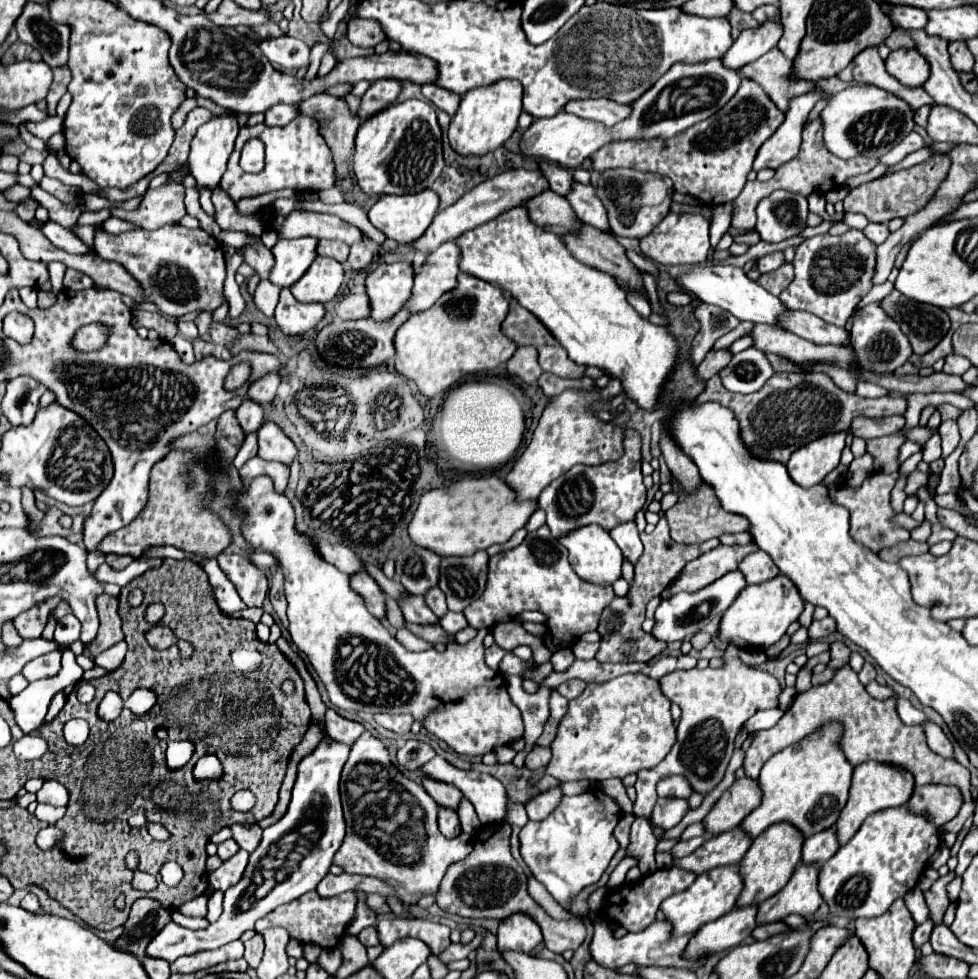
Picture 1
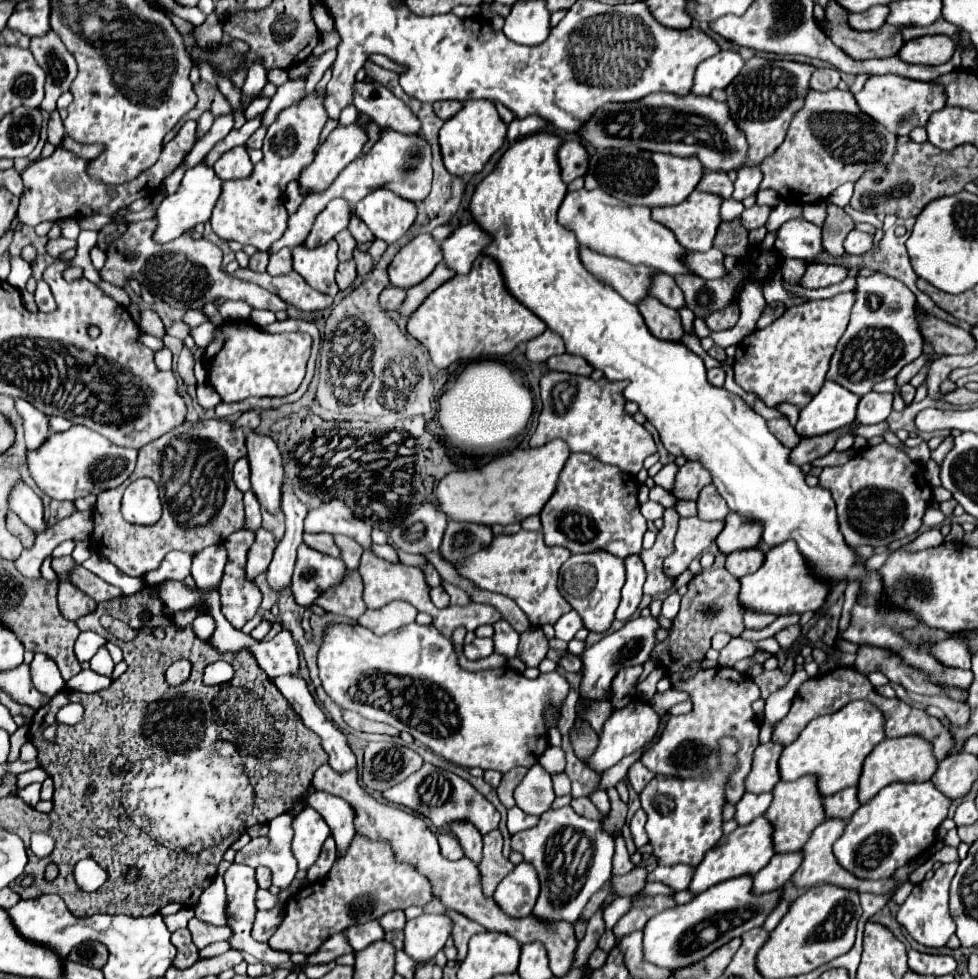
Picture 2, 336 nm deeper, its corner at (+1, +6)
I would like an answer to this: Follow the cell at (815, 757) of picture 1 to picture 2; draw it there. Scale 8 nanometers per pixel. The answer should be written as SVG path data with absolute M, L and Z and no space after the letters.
M866 700L848 702L834 714L814 718L802 730L798 740L784 748L780 756L780 780L792 782L802 776L816 776L818 792L824 798L840 792L842 788L856 786L864 758L886 738L882 724L884 720L880 710Z

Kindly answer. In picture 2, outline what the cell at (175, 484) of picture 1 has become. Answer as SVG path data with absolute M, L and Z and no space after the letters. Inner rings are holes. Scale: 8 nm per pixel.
M200 420L198 424L190 424L184 430L182 428L174 430L170 434L146 444L138 452L136 470L132 472L132 476L118 488L98 494L96 506L92 510L94 532L92 532L90 546L92 546L94 554L108 558L114 566L118 566L128 576L142 576L144 572L150 572L152 568L156 568L162 562L162 556L166 556L166 552L170 552L170 550L200 552L202 548L206 548L210 544L224 542L232 532L242 530L246 524L242 492L236 488L236 484L232 484L232 468L234 468L236 460L242 456L246 456L244 432L242 432L242 428L236 428L234 424L230 424L226 420ZM144 476L152 478L154 484L160 488L160 500L162 500L162 508L164 508L162 518L152 526L128 524L120 514L120 500L122 500L124 488L130 482L134 482L136 478L144 478Z

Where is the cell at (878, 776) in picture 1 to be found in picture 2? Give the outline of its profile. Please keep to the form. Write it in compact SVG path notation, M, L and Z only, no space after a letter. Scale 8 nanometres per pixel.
M902 736L894 740L882 740L864 760L864 768L858 782L858 802L864 804L874 798L884 786L892 782L926 782L936 772L938 762L932 754L932 746L920 736Z

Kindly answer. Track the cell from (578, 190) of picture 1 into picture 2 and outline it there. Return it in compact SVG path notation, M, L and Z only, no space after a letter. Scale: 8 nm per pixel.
M658 274L656 280L652 280L652 292L654 298L658 298L662 304L668 304L670 308L678 310L684 306L684 294L680 292L678 284L674 282L672 276Z

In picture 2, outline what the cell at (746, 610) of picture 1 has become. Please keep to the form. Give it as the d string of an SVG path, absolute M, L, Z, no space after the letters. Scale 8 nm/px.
M790 540L770 548L766 552L766 560L760 566L760 570L740 578L738 600L746 610L782 616L782 614L804 614L808 610L816 612L822 608L826 594L828 594L828 586L810 574L806 560L800 556L796 544Z

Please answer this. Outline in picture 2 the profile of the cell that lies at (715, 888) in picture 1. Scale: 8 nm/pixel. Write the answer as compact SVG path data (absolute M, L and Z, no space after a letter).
M760 816L754 822L750 822L748 826L738 826L732 834L722 836L718 840L718 844L706 852L704 860L694 870L694 876L692 876L692 882L690 882L688 890L692 894L700 894L700 892L708 890L710 886L720 884L724 880L738 878L738 876L754 876L756 872L760 872L770 862L772 856L774 856L772 826L764 816Z

